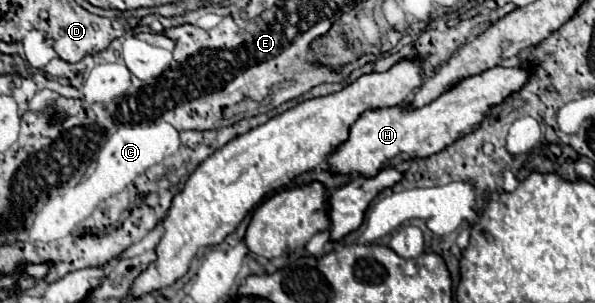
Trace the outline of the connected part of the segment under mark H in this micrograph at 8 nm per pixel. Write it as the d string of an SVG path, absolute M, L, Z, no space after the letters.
M491 68L481 74L469 76L453 86L449 92L441 94L431 104L407 110L405 106L393 106L383 110L369 110L359 116L359 120L351 126L349 138L345 144L339 144L329 156L329 172L331 174L359 174L359 176L375 176L385 166L397 166L401 160L427 158L431 154L441 152L455 140L463 138L475 130L485 112L491 106L501 104L509 94L517 92L529 80L529 70L515 68Z

